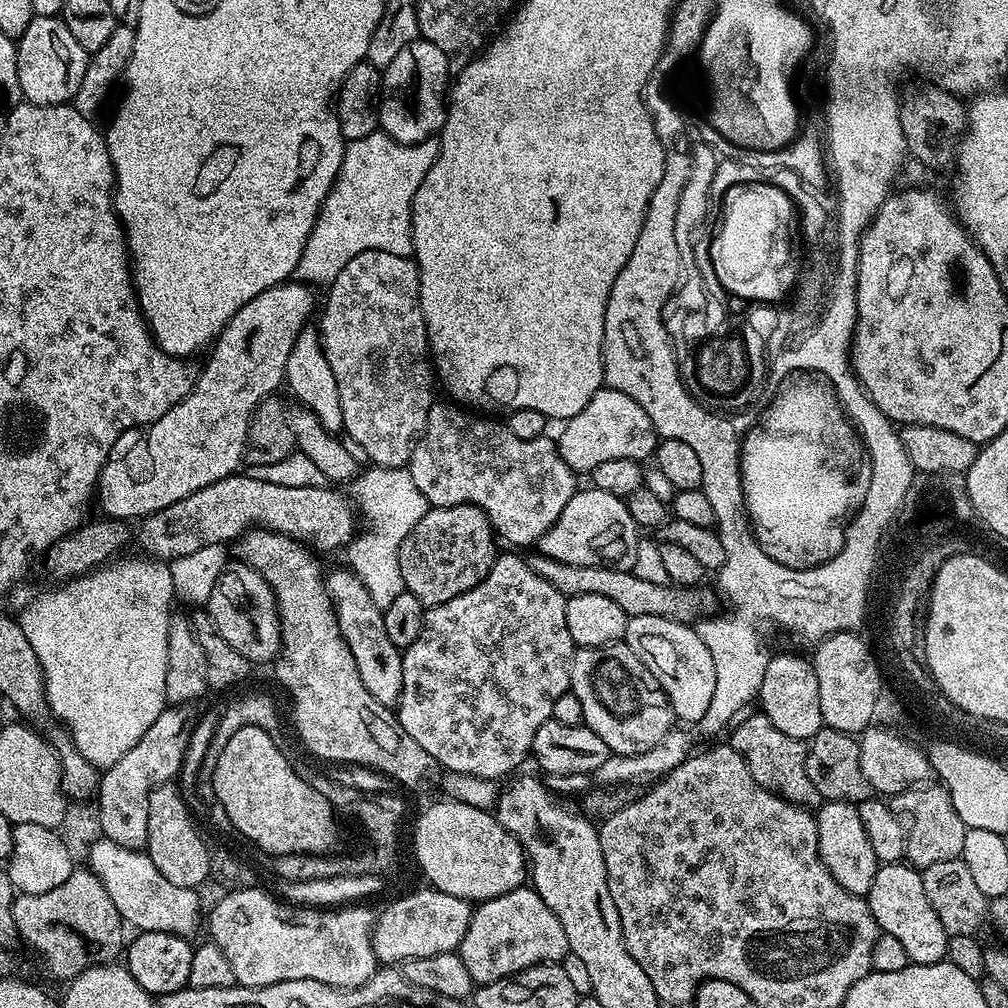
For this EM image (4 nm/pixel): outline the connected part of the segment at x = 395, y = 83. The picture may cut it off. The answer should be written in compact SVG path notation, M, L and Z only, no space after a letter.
M417 38L402 46L382 70L379 127L403 144L421 144L426 138L439 134L448 117L446 93L449 88L448 59L434 42Z

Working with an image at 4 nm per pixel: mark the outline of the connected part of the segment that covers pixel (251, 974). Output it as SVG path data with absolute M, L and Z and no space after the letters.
M260 886L248 889L238 889L236 891L225 891L221 900L212 908L212 913L208 916L208 932L211 943L226 954L226 962L230 962L230 970L234 970L236 984L241 988L261 988L270 986L274 982L283 980L313 980L330 985L331 988L356 988L362 982L366 982L378 971L378 961L372 949L372 929L376 927L376 916L368 908L358 908L362 906L336 906L331 910L317 910L315 907L289 906L281 902L271 891L263 892Z

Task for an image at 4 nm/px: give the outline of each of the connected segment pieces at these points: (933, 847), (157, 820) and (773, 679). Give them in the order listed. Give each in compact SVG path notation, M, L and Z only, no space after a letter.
M932 782L927 786L908 788L891 797L888 805L890 810L894 810L906 821L908 834L906 860L913 868L923 870L934 866L934 862L950 862L963 857L968 828L959 818L945 787Z
M175 783L160 784L150 794L150 822L146 853L154 866L167 881L176 886L199 889L203 880L209 879L211 858L210 844L200 837L198 829L192 825L193 813L184 801L184 793Z
M773 655L766 666L766 674L762 678L762 686L758 697L759 711L766 718L770 718L770 722L774 726L778 726L778 730L782 730L782 734L790 734L790 738L798 738L805 742L811 741L814 734L818 734L821 728L825 727L822 718L822 706L818 702L818 678L814 674L811 663L807 659L804 660L800 656L776 656Z

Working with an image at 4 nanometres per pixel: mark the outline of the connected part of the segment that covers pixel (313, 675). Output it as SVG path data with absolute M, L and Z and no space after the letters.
M258 527L249 528L243 536L235 541L234 547L236 547L235 559L239 563L248 564L254 570L258 570L258 574L262 574L262 578L266 578L270 590L274 590L274 598L276 599L276 607L280 618L280 655L276 657L274 667L276 667L276 676L280 679L281 686L292 695L292 716L296 719L294 732L295 735L300 737L301 744L309 752L319 756L325 762L339 762L341 765L360 765L374 772L379 772L385 778L393 776L398 783L405 784L408 788L422 783L427 778L428 771L434 768L434 761L430 758L430 754L426 754L426 750L422 750L422 746L418 746L418 742L414 742L414 738L410 738L410 734L406 734L406 730L402 730L402 726L394 715L393 709L387 704L378 702L374 698L374 694L370 694L370 690L366 690L362 678L358 678L358 666L354 666L354 654L350 654L350 650L340 633L338 618L336 617L336 607L332 605L332 600L328 596L326 572L325 569L320 569L320 564L316 561L317 553L313 549L301 544L299 540L293 540L291 536L284 536L281 532L271 532L268 528Z

